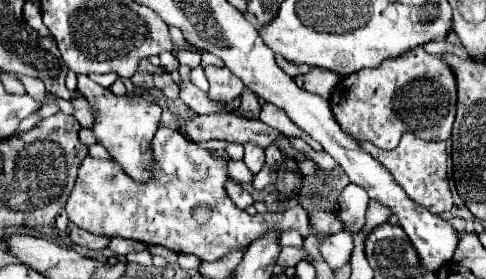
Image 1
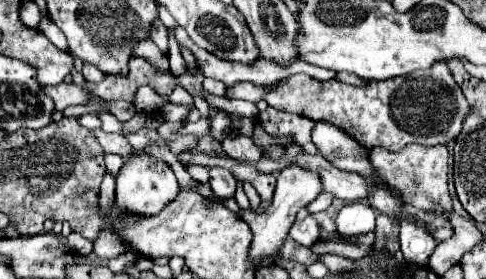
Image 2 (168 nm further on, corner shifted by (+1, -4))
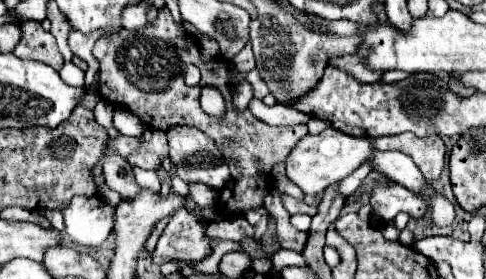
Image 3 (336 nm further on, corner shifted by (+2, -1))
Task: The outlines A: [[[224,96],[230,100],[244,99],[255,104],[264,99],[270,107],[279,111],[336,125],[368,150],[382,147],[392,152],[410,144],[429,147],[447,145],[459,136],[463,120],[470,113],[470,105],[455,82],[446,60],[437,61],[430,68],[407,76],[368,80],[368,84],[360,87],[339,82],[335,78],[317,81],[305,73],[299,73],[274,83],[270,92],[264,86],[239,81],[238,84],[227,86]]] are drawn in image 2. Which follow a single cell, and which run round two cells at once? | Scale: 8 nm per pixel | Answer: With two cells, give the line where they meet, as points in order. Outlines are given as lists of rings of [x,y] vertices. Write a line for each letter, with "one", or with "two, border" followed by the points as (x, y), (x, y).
A: one

